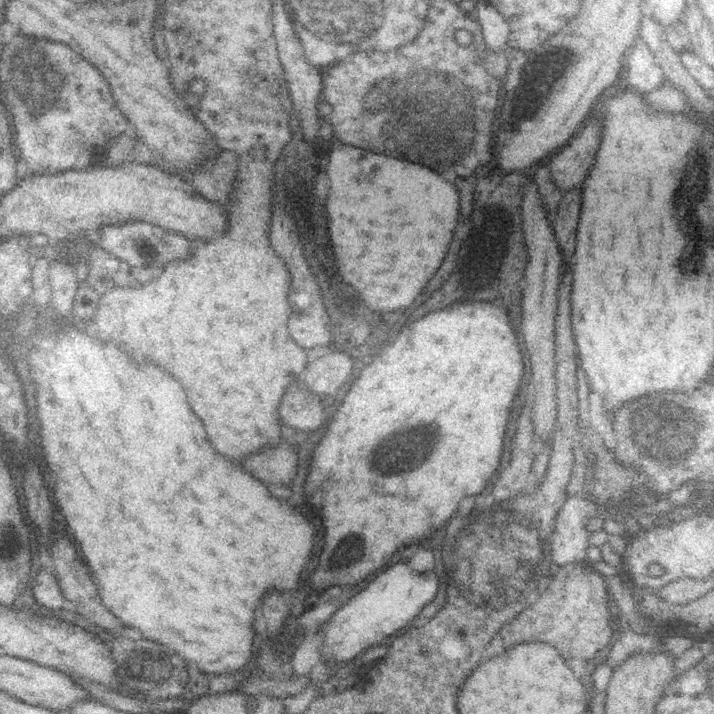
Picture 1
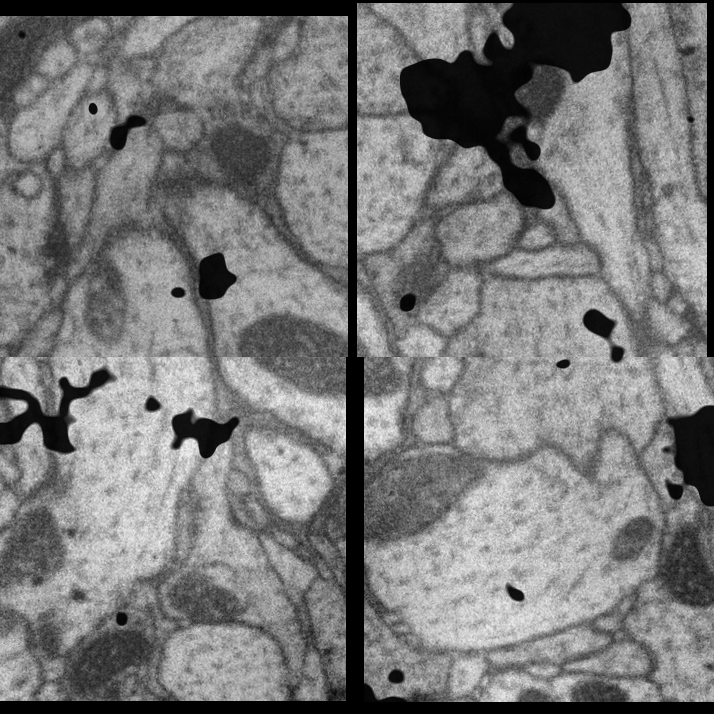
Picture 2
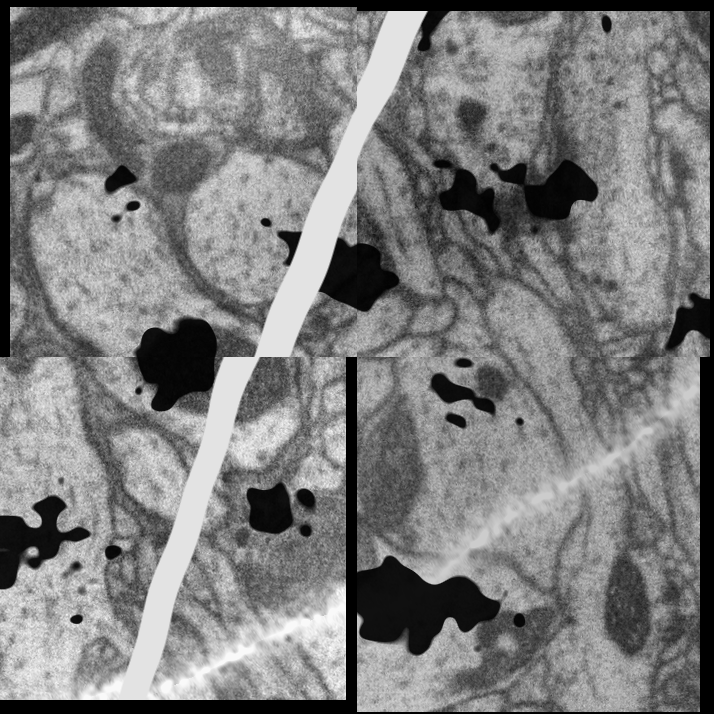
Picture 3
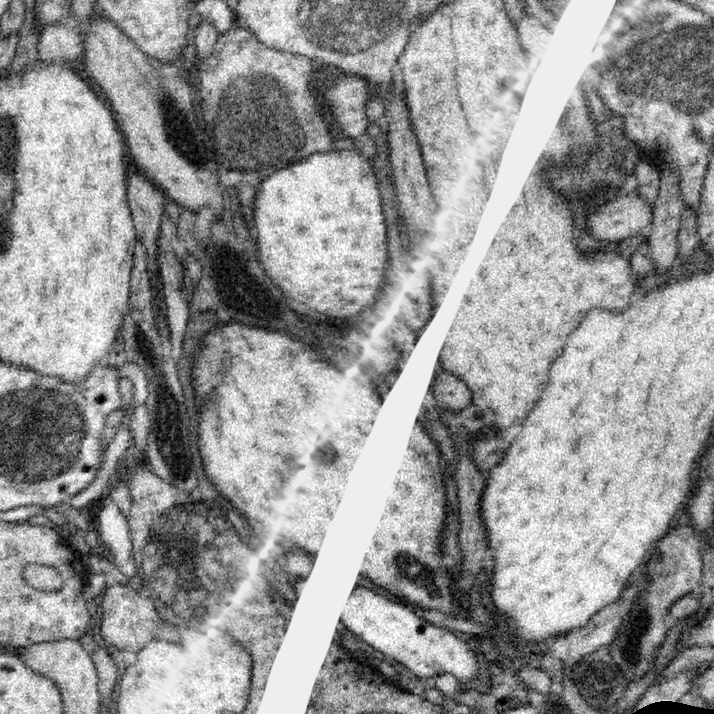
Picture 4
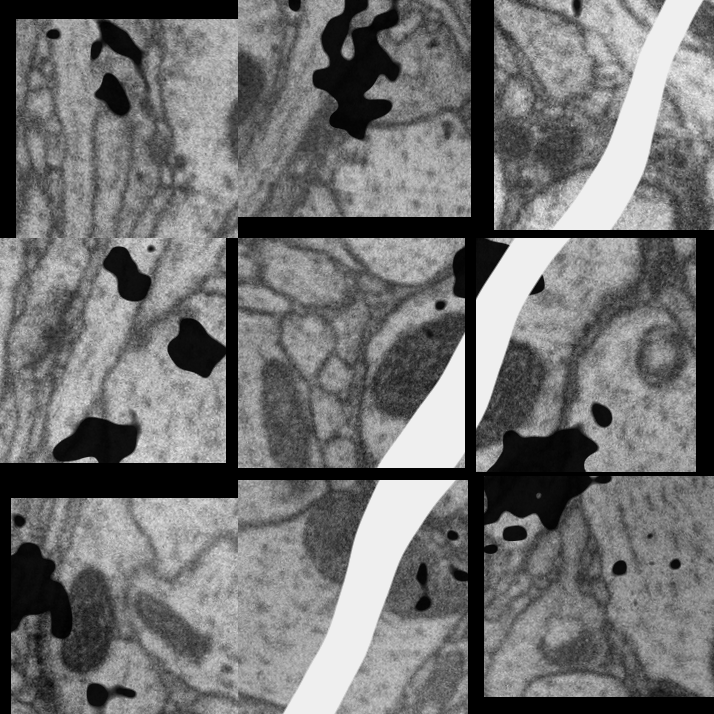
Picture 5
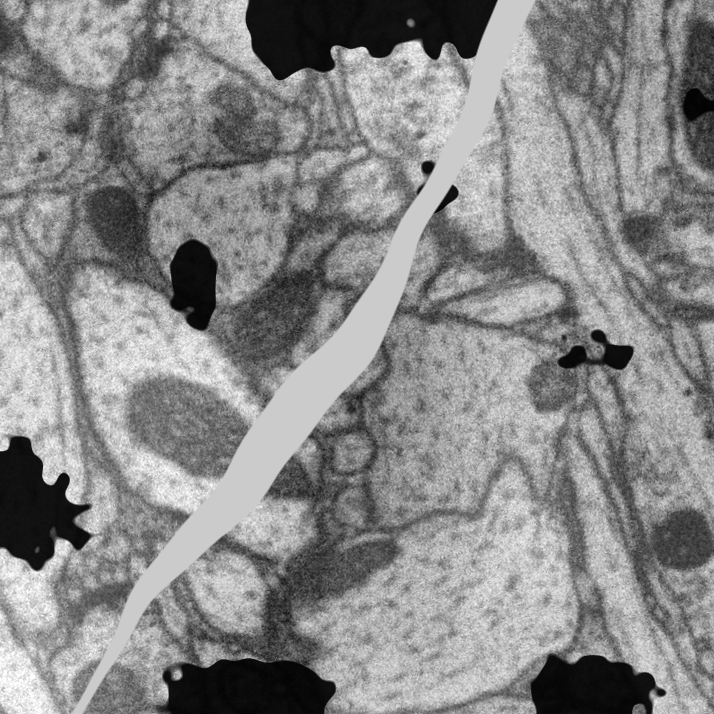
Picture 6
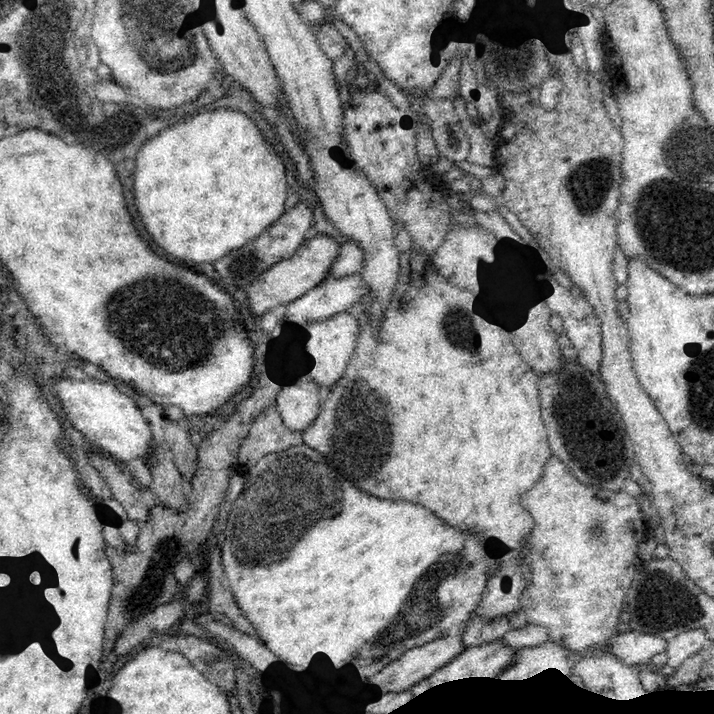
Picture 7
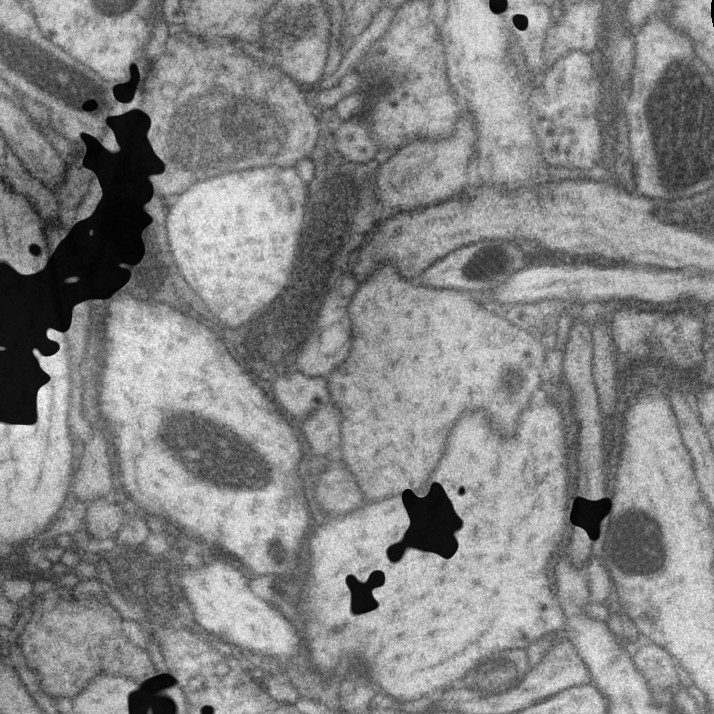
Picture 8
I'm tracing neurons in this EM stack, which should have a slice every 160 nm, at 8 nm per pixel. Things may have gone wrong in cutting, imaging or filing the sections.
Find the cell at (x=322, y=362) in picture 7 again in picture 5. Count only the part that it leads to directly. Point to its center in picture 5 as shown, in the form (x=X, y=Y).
(x=307, y=339)

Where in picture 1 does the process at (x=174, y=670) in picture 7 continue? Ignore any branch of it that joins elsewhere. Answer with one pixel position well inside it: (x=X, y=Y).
(x=525, y=706)

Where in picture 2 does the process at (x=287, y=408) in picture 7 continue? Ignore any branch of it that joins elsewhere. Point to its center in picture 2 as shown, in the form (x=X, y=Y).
(x=441, y=371)

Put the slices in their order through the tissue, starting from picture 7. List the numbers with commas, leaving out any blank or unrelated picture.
7, 3, 5, 2, 6, 8, 1, 4

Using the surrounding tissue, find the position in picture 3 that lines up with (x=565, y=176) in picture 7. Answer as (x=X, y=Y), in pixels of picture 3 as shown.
(x=626, y=275)

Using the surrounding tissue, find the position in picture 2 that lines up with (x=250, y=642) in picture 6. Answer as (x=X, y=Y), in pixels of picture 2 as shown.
(x=333, y=552)

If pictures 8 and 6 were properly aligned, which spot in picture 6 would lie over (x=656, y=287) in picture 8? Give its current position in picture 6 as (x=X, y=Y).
(x=689, y=290)

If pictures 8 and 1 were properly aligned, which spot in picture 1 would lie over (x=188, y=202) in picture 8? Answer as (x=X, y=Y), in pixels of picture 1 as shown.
(x=446, y=181)

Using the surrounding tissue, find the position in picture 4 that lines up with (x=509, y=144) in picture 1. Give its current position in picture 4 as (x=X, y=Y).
(x=185, y=147)

